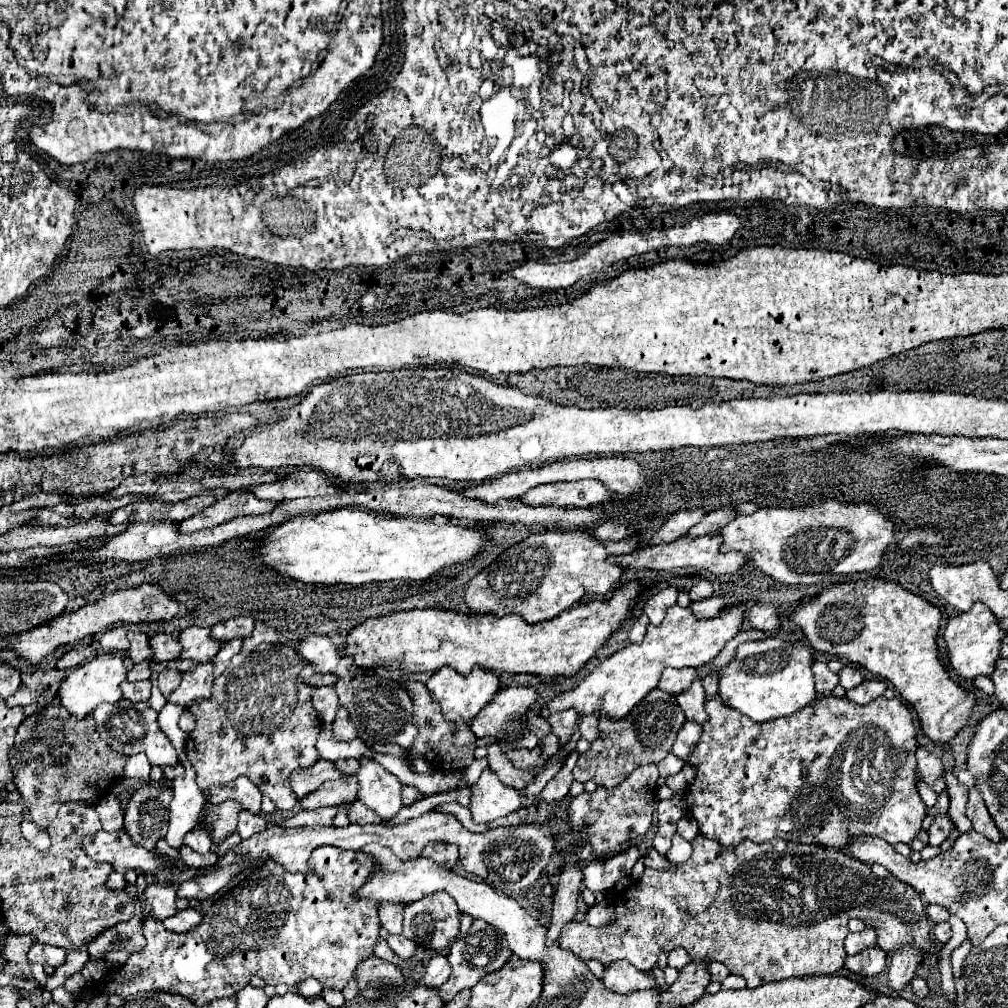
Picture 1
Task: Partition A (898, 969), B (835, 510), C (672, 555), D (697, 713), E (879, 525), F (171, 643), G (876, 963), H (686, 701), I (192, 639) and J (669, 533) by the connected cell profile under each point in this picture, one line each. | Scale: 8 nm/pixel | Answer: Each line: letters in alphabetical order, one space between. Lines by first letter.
A
B E
C
D H
F
G
I
J

